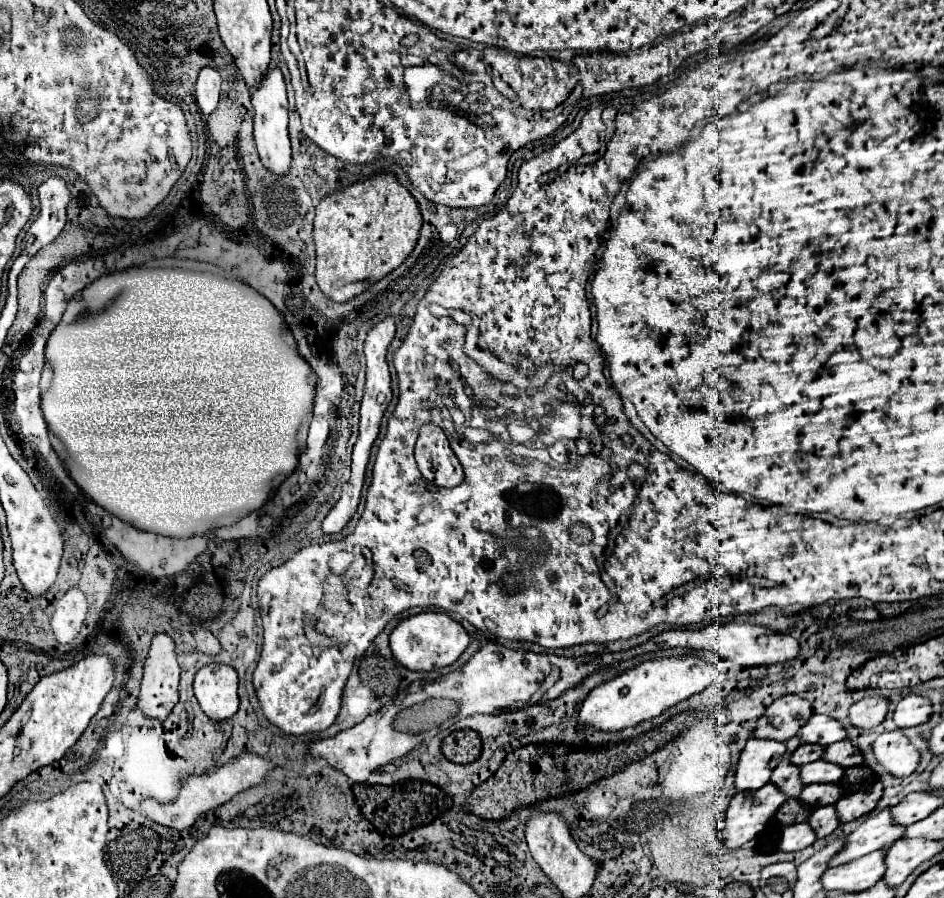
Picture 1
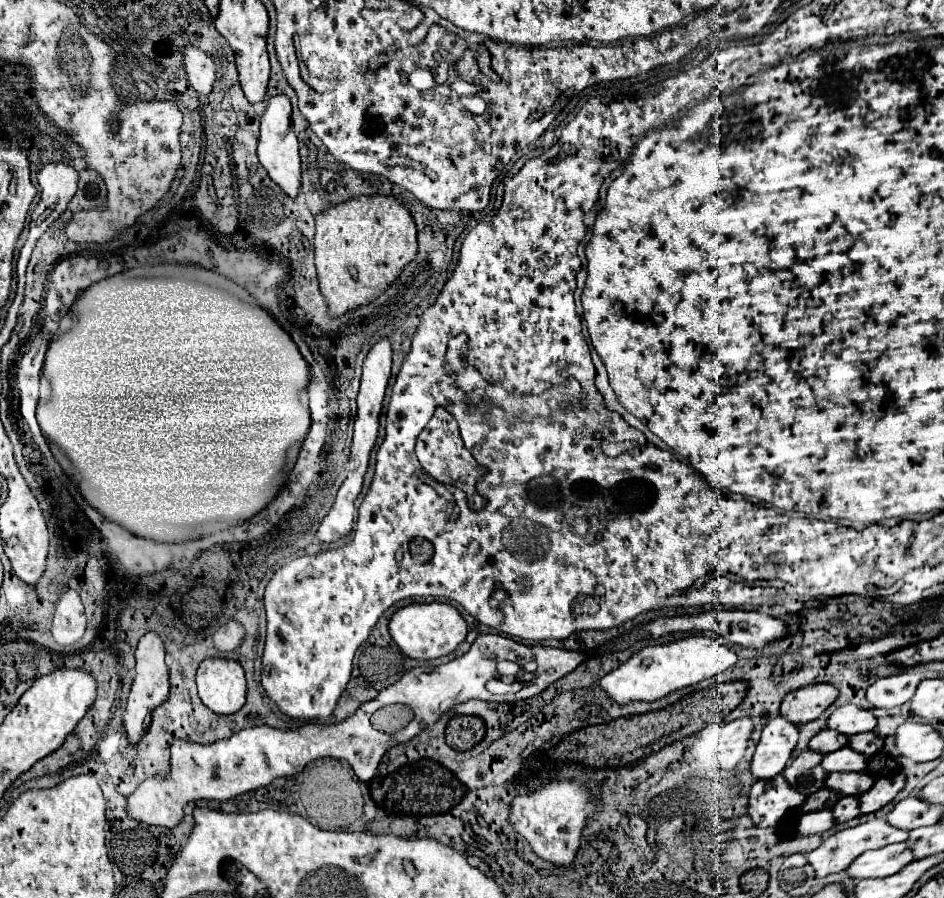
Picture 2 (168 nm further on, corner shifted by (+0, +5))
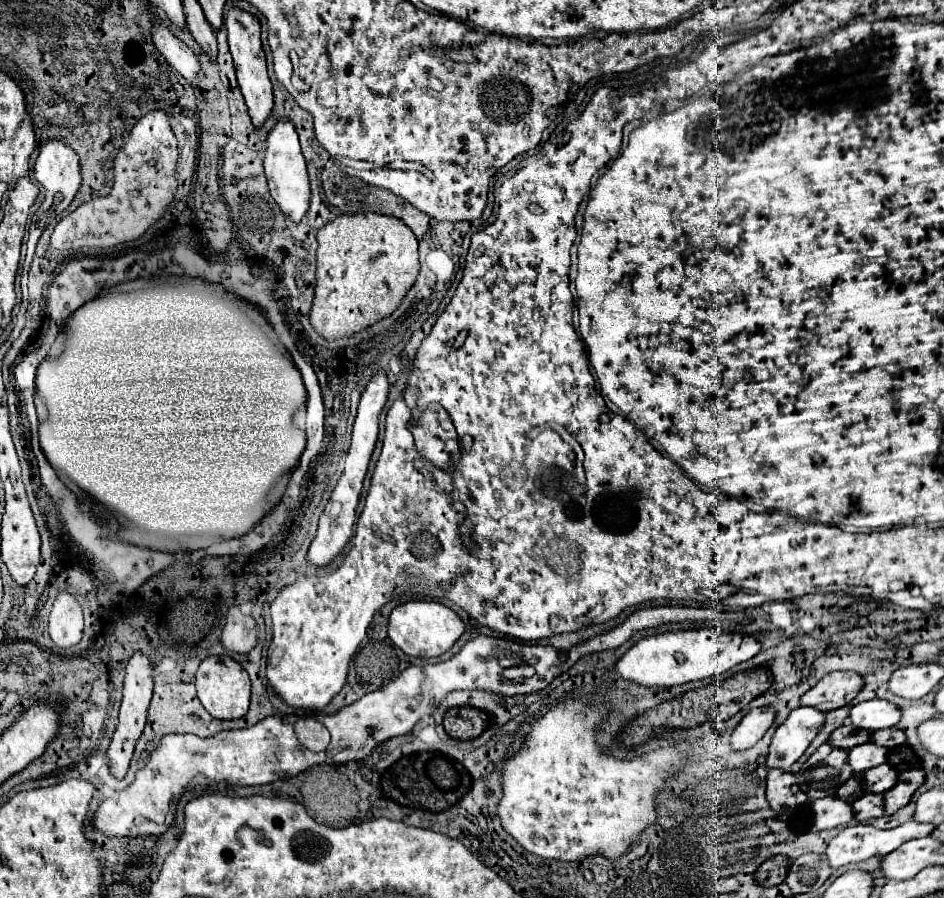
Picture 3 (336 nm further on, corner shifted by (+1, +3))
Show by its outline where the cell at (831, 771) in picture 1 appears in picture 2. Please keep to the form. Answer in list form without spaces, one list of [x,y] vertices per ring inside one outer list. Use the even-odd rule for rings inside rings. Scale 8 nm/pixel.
[[[843,747],[839,751],[827,753],[823,759],[823,769],[831,771],[865,771],[867,769],[867,757],[863,753],[857,753],[851,747]]]

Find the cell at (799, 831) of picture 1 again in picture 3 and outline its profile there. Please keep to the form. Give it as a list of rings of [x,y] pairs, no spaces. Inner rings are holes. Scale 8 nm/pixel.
[[[834,795],[816,799],[812,803],[812,811],[814,811],[816,829],[834,829],[838,825],[852,823],[852,807]]]

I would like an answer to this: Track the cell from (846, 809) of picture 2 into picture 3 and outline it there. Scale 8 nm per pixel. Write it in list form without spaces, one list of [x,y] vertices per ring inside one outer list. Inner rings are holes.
[[[866,793],[860,799],[856,799],[852,803],[852,811],[854,811],[854,819],[856,821],[866,821],[872,817],[882,817],[884,815],[884,801],[882,795],[874,795],[874,793]]]

